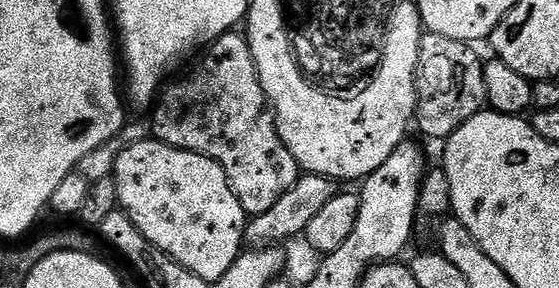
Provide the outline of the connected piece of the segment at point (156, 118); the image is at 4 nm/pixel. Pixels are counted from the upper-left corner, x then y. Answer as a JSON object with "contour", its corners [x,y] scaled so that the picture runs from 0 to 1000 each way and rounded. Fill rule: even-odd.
{"contour":[[[428,115],[397,122],[360,201],[322,288],[306,281],[290,306],[268,389],[268,465],[304,510],[386,552],[440,747],[476,740],[535,625],[535,563],[503,490],[440,132]]]}

